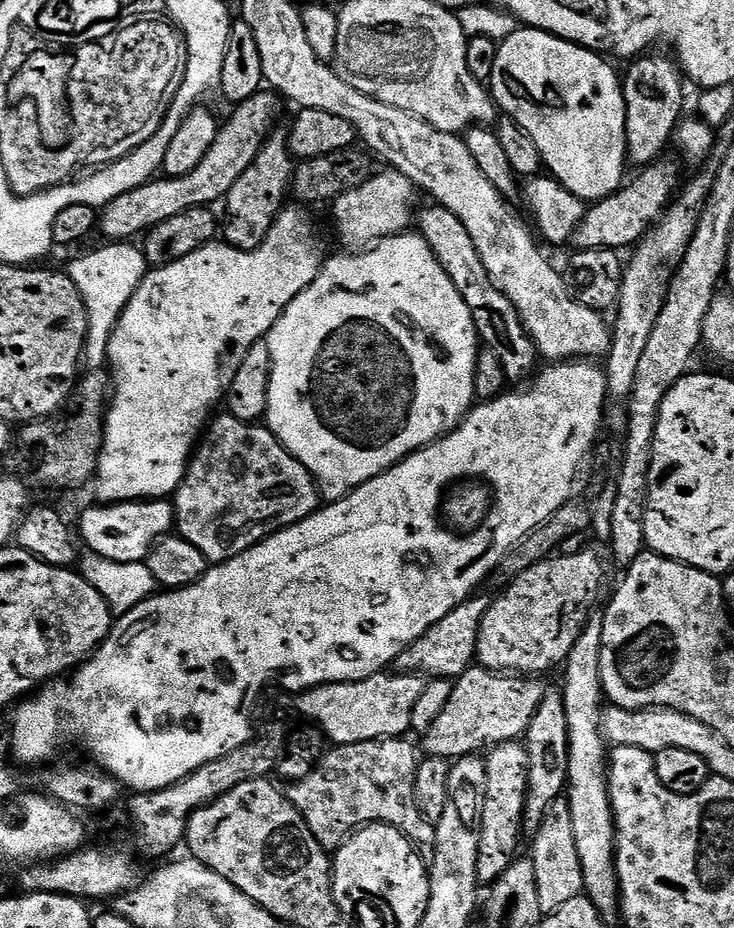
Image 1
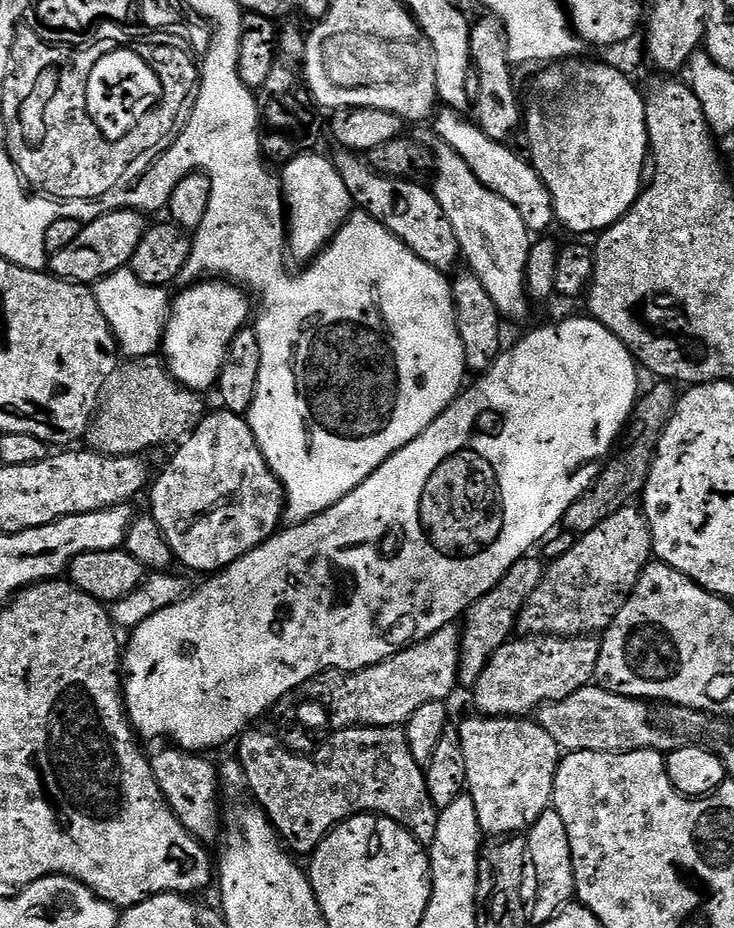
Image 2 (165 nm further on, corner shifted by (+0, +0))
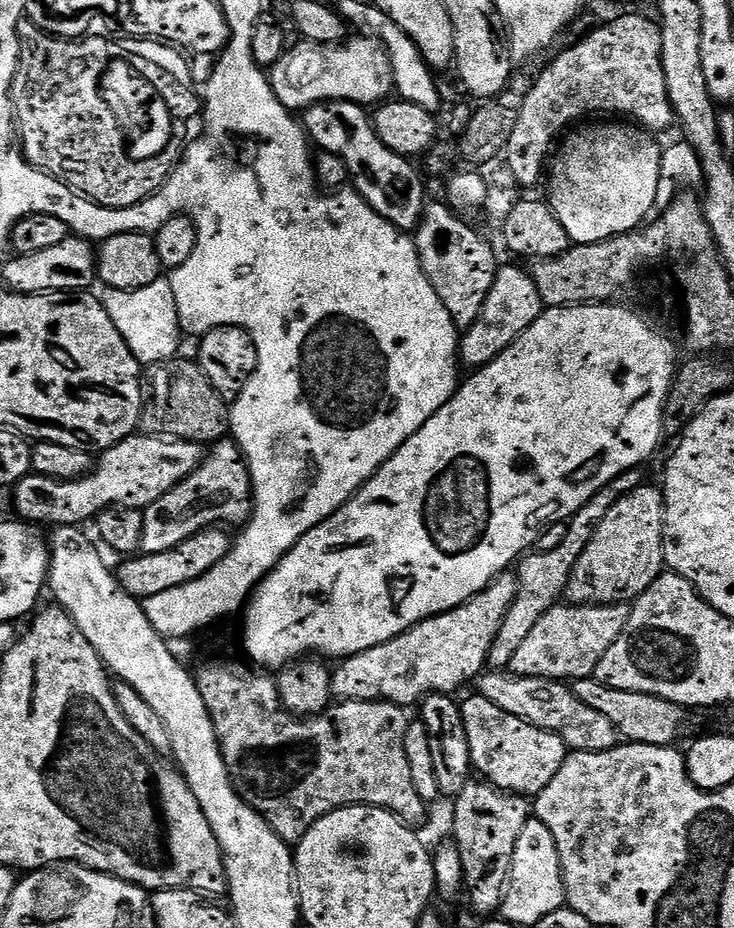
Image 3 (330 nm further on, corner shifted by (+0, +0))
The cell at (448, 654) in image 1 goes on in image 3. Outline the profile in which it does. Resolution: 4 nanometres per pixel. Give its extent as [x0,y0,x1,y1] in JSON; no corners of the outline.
[487,470,637,669]

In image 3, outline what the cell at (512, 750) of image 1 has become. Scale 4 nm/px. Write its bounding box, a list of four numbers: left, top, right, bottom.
[460,694,570,797]

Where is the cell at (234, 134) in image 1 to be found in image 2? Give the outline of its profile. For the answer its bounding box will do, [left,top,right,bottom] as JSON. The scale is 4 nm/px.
[46,208,146,286]

